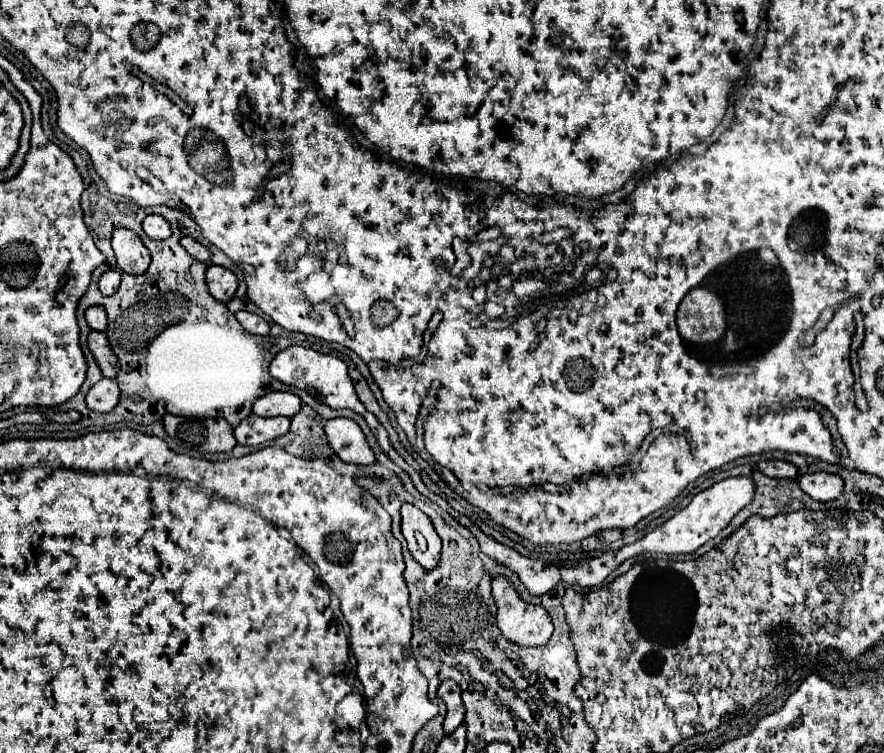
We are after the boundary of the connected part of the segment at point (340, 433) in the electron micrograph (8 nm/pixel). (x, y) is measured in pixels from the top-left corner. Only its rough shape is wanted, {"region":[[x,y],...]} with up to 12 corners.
{"region":[[326,420],[332,450],[348,464],[374,464],[354,420]]}

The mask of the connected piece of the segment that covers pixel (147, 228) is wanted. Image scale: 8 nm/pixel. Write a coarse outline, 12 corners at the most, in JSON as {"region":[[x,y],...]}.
{"region":[[146,216],[148,238],[166,240],[172,236],[170,224],[162,216]]}

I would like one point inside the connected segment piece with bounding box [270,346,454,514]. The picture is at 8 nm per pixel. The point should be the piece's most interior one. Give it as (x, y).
(303, 368)

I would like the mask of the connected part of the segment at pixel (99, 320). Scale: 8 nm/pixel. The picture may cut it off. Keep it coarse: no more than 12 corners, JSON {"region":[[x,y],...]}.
{"region":[[102,306],[86,310],[86,322],[92,330],[106,330],[106,310]]}

